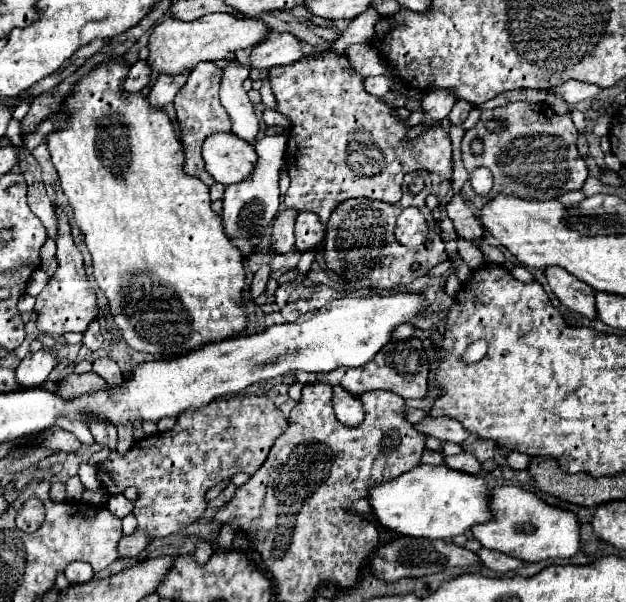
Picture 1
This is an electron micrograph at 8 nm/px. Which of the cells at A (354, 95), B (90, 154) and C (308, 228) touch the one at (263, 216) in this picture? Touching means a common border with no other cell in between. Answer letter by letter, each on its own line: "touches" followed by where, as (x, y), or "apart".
A: touches (285, 152)
B: touches (223, 229)
C: apart

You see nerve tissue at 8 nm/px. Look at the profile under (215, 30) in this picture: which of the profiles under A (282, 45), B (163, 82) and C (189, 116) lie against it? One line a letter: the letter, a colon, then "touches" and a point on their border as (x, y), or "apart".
A: touches (262, 41)
B: touches (173, 74)
C: touches (202, 61)

